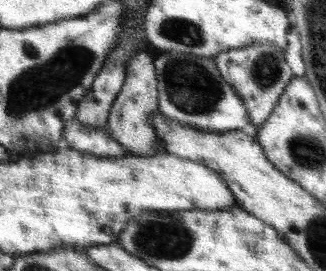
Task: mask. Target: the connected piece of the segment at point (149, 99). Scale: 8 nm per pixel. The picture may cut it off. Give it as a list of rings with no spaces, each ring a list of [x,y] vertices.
[[[139,50],[127,64],[126,78],[121,92],[110,109],[105,131],[114,137],[131,156],[151,157],[156,155],[156,133],[152,113],[158,109],[158,90],[155,77],[153,52]]]

